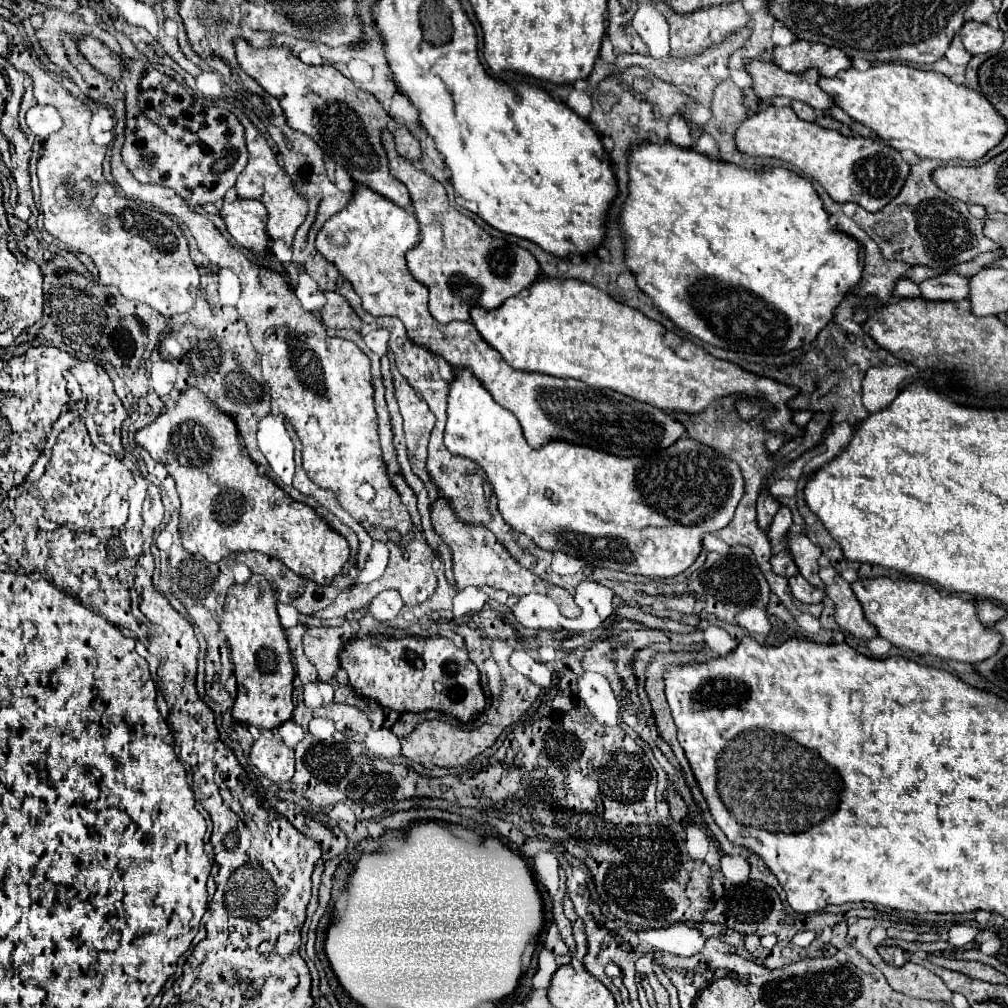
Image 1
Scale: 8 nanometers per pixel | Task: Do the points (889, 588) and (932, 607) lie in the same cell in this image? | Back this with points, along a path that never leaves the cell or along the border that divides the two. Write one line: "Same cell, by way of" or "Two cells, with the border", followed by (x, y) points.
Same cell, by way of (896, 590), (922, 603), (930, 608)

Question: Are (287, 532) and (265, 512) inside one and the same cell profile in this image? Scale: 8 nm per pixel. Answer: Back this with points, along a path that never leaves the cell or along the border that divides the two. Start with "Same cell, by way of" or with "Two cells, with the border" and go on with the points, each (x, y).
Same cell, by way of (279, 522)

